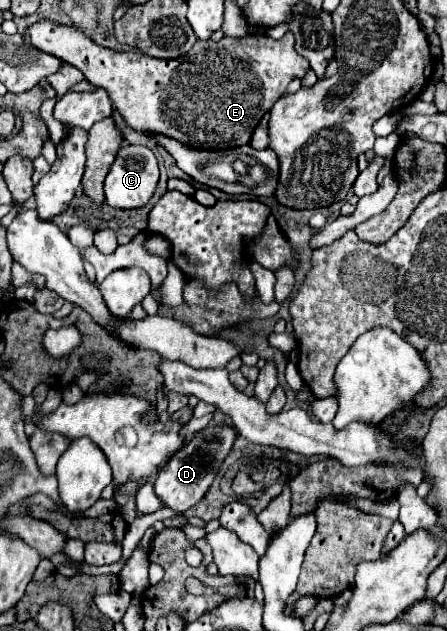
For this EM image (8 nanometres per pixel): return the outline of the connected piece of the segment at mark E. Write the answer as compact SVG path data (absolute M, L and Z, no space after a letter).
M40 19L38 23L30 25L26 29L26 39L36 49L60 57L70 65L76 65L92 85L104 87L114 107L120 111L120 115L124 115L126 123L132 129L144 135L146 133L166 135L192 149L208 149L208 151L214 149L226 151L226 149L248 145L256 125L272 109L272 105L280 99L280 95L284 95L288 83L294 77L304 77L310 67L308 61L296 53L292 33L286 33L280 41L268 35L246 35L240 39L224 37L220 43L212 39L196 41L192 51L184 55L184 59L152 59L148 55L118 53L108 47L100 47L82 31L50 19Z

